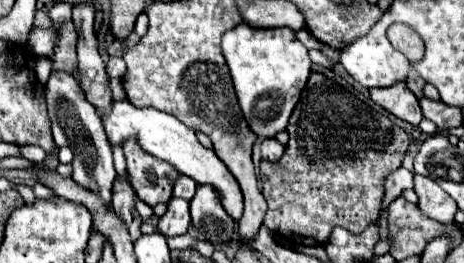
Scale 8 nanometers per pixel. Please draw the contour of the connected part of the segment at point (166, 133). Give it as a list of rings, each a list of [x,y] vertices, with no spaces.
[[[127,99],[113,103],[111,113],[107,115],[107,121],[103,121],[105,133],[109,137],[111,143],[123,143],[127,137],[135,135],[139,145],[143,147],[143,151],[151,153],[157,159],[163,159],[167,163],[171,163],[181,175],[187,175],[191,179],[195,179],[197,183],[207,183],[211,187],[215,187],[215,191],[221,197],[221,203],[225,207],[225,211],[239,221],[243,215],[243,195],[241,195],[241,187],[237,183],[237,179],[231,175],[231,171],[225,167],[225,163],[215,155],[213,149],[205,149],[197,137],[195,131],[191,131],[189,127],[185,127],[181,121],[177,121],[173,115],[157,111],[153,107],[143,107],[137,109],[135,105],[131,105]]]

